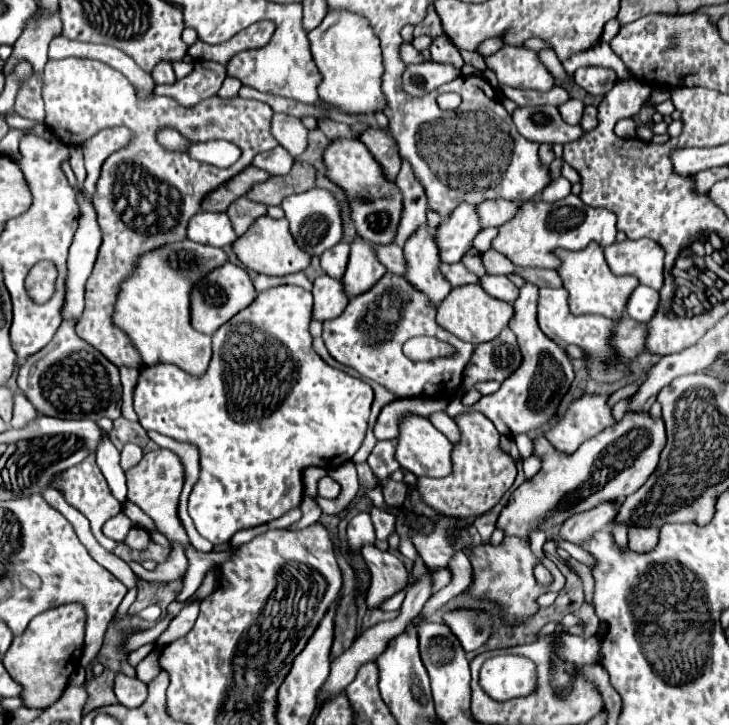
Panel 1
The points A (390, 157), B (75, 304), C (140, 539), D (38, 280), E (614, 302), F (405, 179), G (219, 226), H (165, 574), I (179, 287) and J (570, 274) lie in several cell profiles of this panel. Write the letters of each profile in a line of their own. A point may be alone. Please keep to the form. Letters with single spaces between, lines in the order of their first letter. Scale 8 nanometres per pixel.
A
B
C
D
E J
F
G
H
I

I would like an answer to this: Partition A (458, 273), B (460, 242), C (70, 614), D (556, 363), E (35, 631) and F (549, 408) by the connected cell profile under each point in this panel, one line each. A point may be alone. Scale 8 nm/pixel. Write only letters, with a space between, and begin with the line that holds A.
A
B
C E
D F

